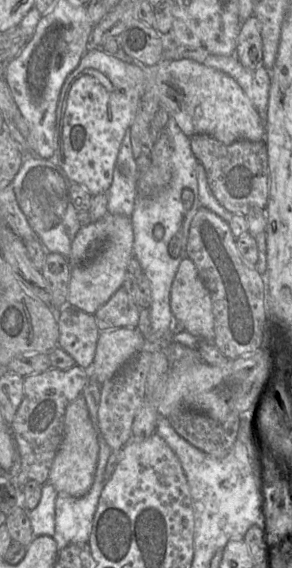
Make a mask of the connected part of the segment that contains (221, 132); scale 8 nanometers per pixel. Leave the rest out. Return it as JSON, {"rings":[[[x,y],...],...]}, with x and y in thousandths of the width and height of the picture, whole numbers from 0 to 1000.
{"rings":[[[308,81],[277,102],[271,114],[229,134],[209,155],[192,192],[192,264],[182,275],[182,283],[212,296],[247,322],[277,326],[315,345],[339,340],[363,340],[370,336],[384,320],[387,299],[425,236],[469,201],[469,185],[497,160],[527,162],[534,165],[545,174],[545,187],[572,195],[579,206],[589,204],[599,210],[610,224],[644,241],[668,236],[712,236],[771,255],[795,254],[825,245],[863,250],[908,246],[908,220],[884,197],[815,146],[774,129],[644,102],[620,102],[613,106],[551,106],[524,116],[500,116],[466,109],[425,109],[404,104],[390,95],[370,95],[346,83]]]}

